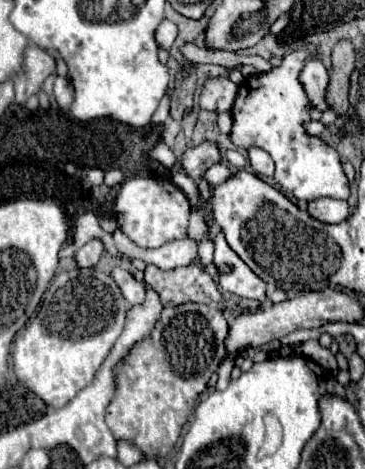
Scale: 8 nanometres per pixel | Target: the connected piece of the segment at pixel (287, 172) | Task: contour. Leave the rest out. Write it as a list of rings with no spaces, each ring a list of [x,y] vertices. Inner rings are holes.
[[[313,45],[301,47],[299,51],[287,55],[279,67],[271,73],[253,75],[239,85],[239,93],[233,105],[233,131],[231,141],[237,147],[249,149],[251,145],[261,147],[275,161],[275,181],[283,191],[291,193],[297,199],[317,199],[349,197],[349,181],[343,173],[339,153],[333,147],[327,147],[319,137],[307,135],[303,123],[309,121],[309,105],[303,85],[299,83],[299,71],[303,69],[305,59],[311,59]]]

